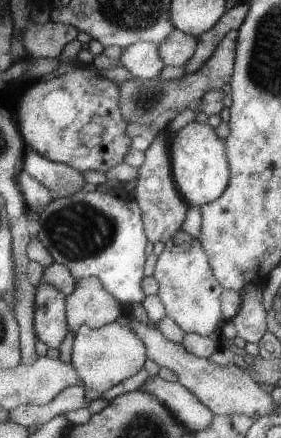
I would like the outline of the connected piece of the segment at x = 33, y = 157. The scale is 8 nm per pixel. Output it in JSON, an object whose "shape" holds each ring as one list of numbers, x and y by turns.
{"shape":[[27,150,22,159,21,169,43,183,50,191,60,193,61,197,80,191,86,184,83,175,77,169,50,161,32,150]]}

